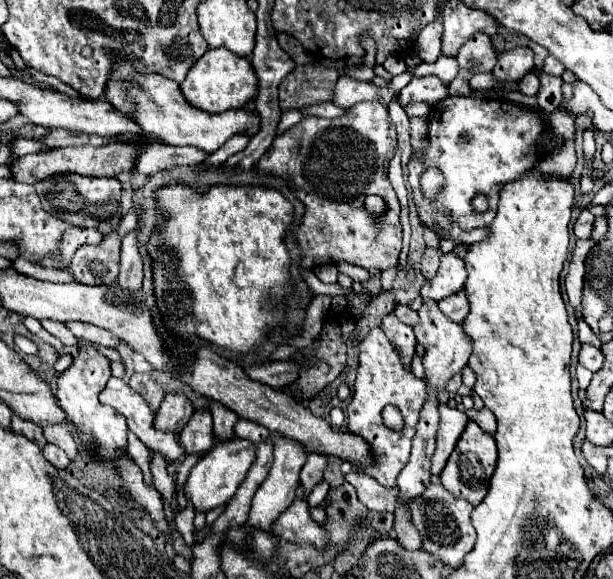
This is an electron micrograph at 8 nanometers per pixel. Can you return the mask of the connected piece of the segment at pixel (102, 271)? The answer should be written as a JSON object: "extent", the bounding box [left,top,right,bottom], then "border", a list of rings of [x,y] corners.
{"extent":[70,206,142,284],"border":[[[132,206],[120,228],[102,238],[100,244],[84,244],[76,250],[70,272],[82,284],[112,284],[118,278],[118,264],[120,264],[120,242],[138,224],[138,216],[142,214],[140,206]]]}

